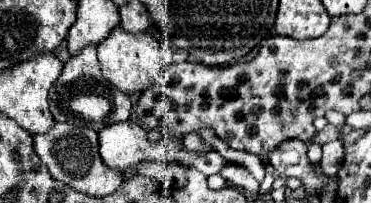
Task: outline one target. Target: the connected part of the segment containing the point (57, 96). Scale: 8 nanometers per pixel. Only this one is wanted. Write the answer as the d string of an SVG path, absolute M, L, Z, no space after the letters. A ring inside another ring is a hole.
M90 44L86 46L84 50L80 50L78 54L74 54L66 64L64 64L64 70L60 74L60 78L54 82L52 90L50 90L50 96L48 96L48 104L50 104L50 112L54 116L54 120L60 120L60 122L70 122L70 124L80 124L80 126L86 126L86 128L92 128L92 130L102 130L104 126L110 126L114 122L122 122L122 120L128 120L130 116L130 110L132 110L132 104L130 104L130 96L124 94L122 90L118 90L116 86L112 86L110 82L106 82L106 78L102 76L100 72L100 66L98 66L98 60L96 60L96 44ZM78 94L98 94L98 96L106 96L110 102L112 102L112 110L110 110L110 116L106 116L104 120L100 122L90 122L90 120L82 120L80 116L76 116L74 112L68 110L68 100L72 100L74 96Z

